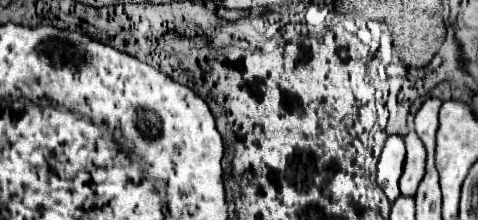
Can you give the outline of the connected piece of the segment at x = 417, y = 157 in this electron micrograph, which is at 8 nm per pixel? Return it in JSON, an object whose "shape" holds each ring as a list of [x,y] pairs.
{"shape":[[[414,131],[406,135],[404,143],[406,143],[406,161],[404,161],[404,173],[400,177],[400,193],[406,197],[412,197],[416,195],[416,189],[424,177],[426,151]]]}

